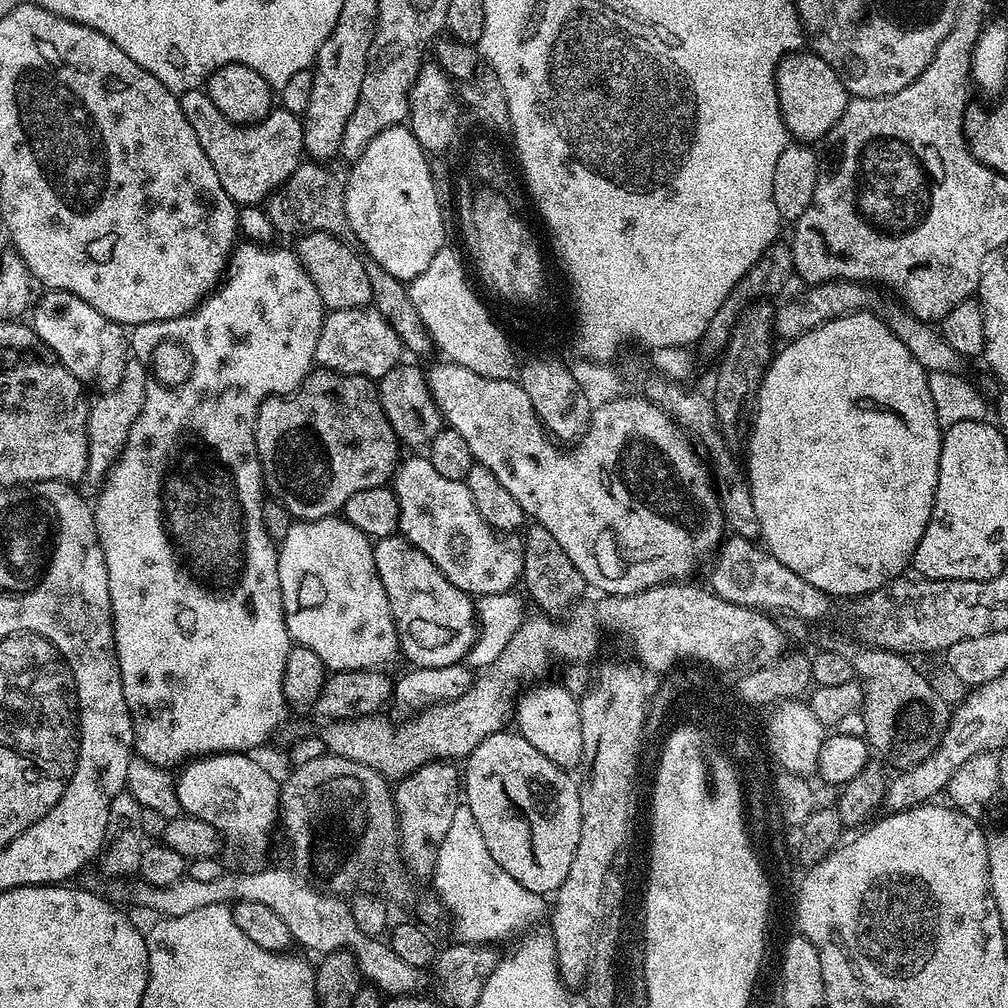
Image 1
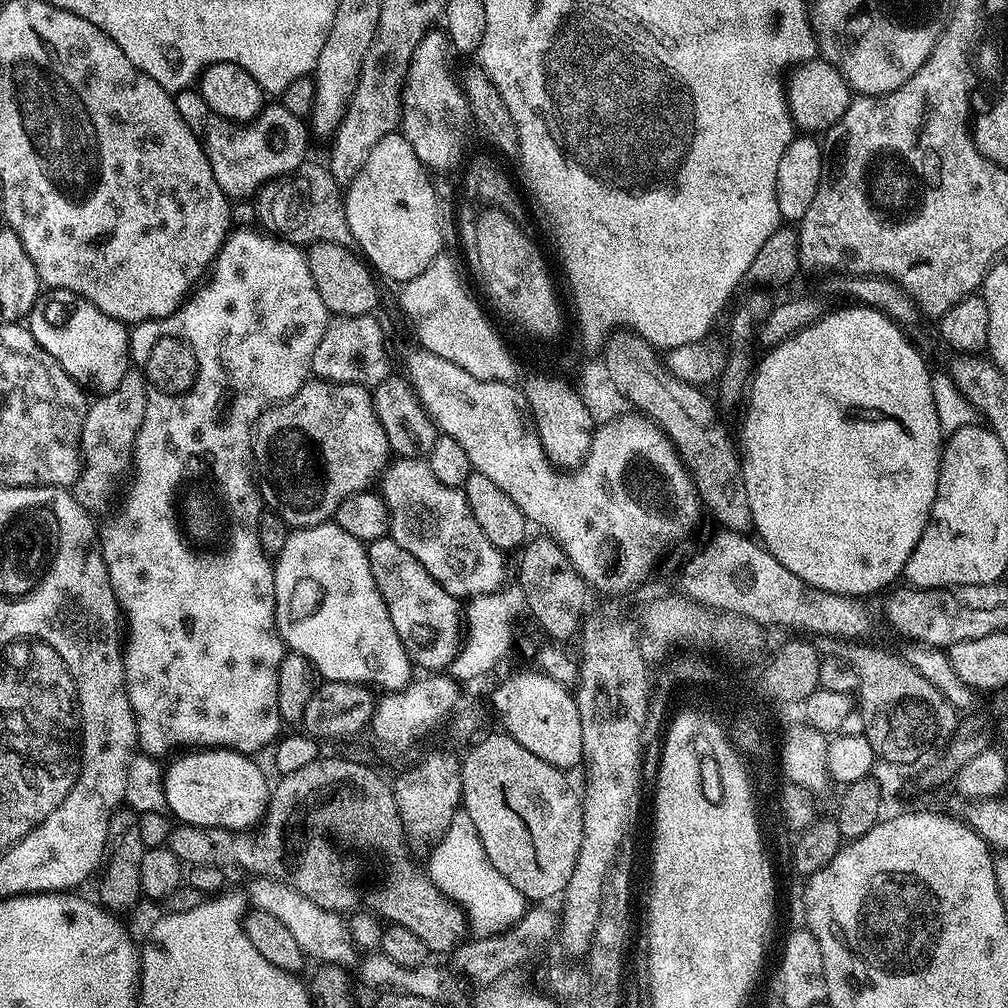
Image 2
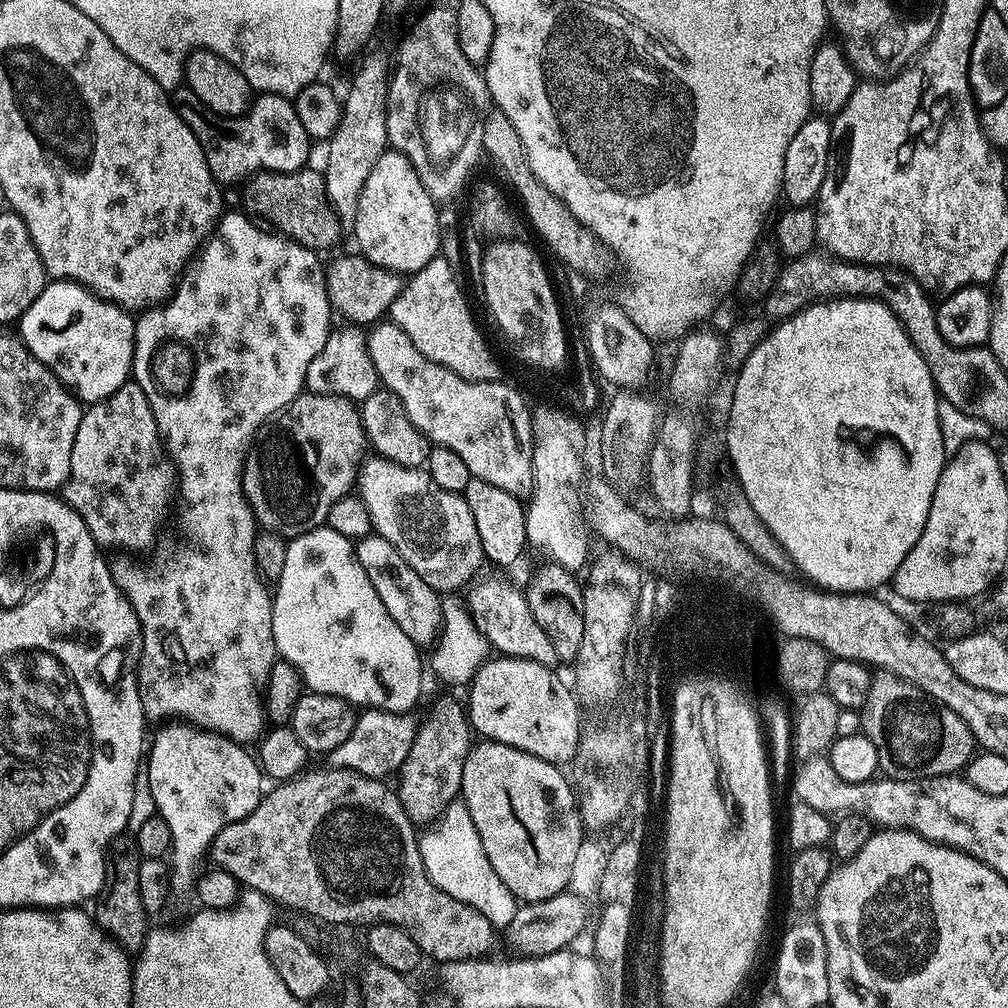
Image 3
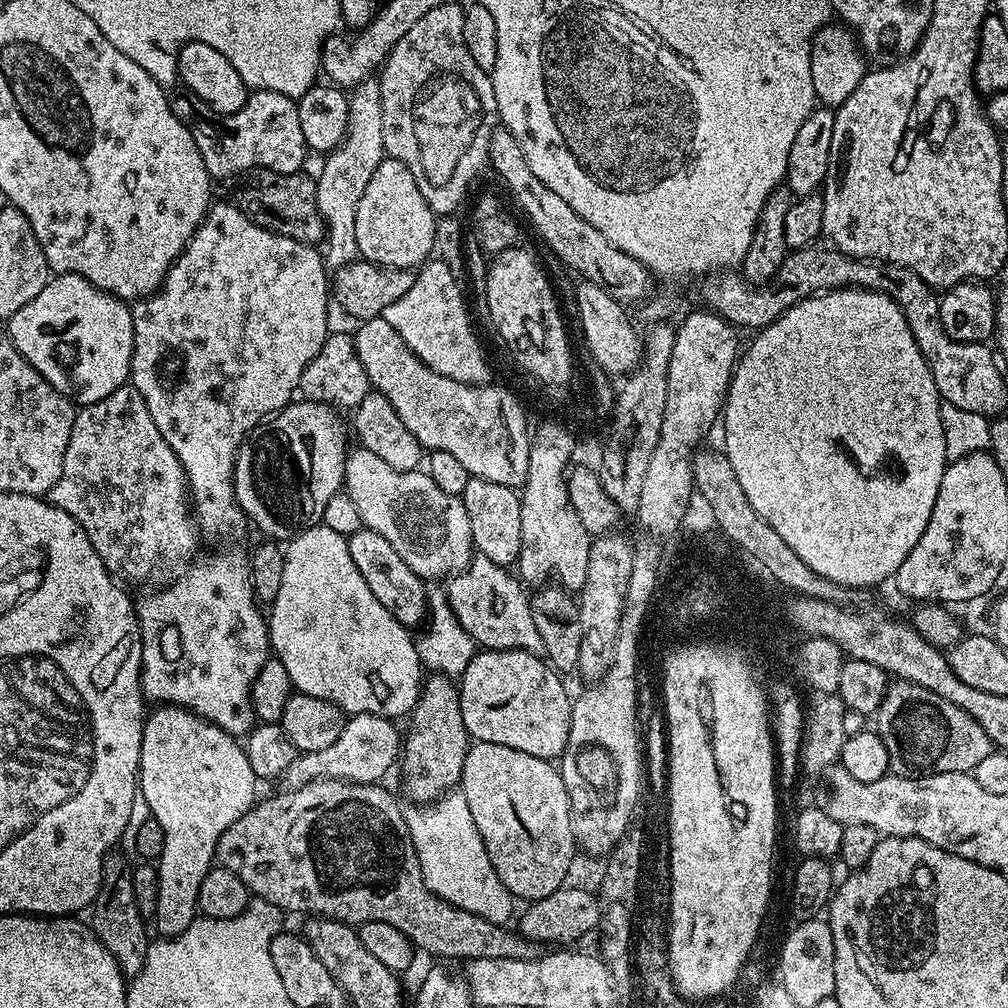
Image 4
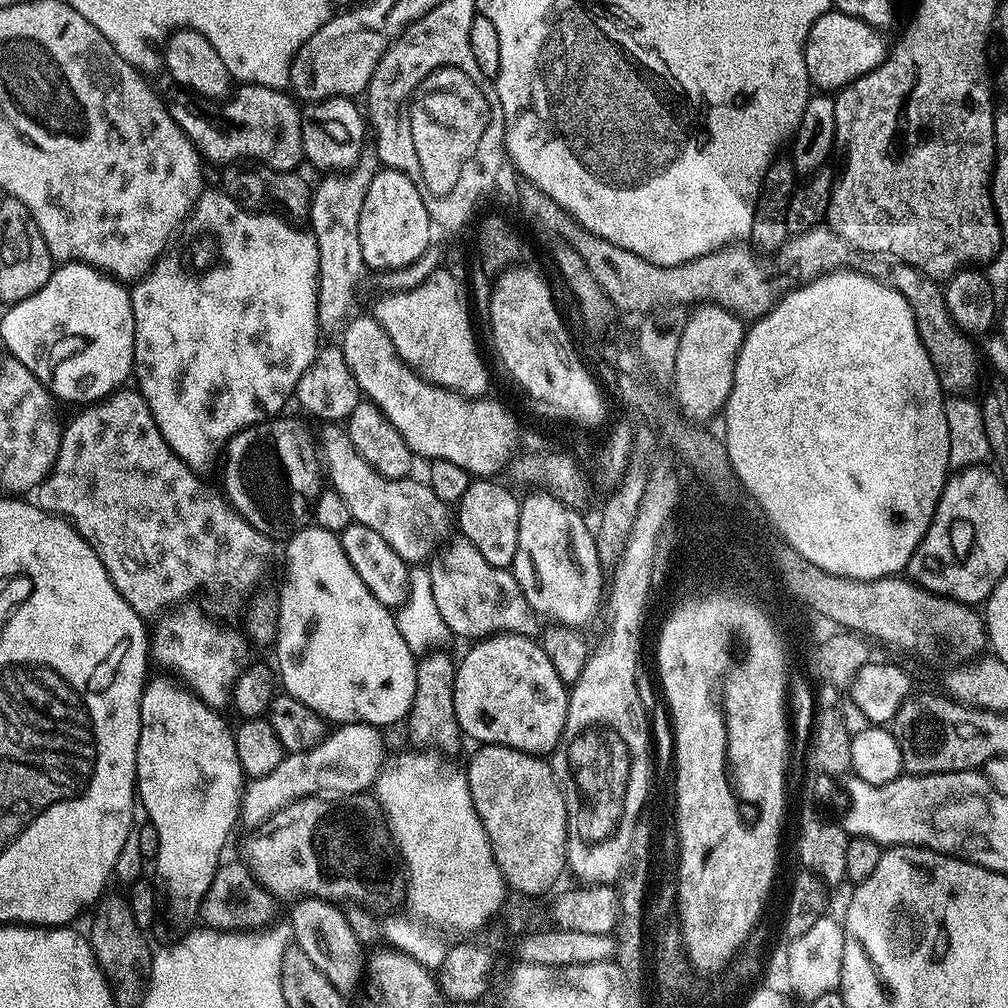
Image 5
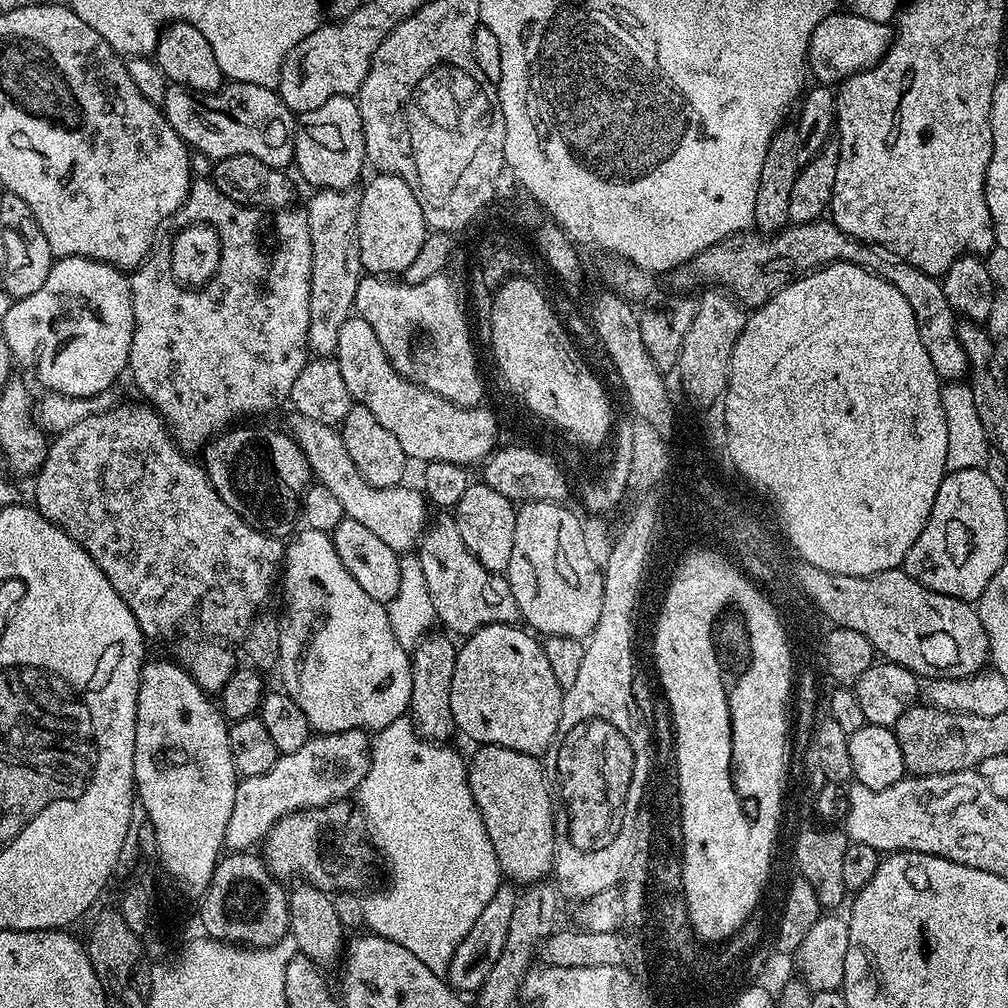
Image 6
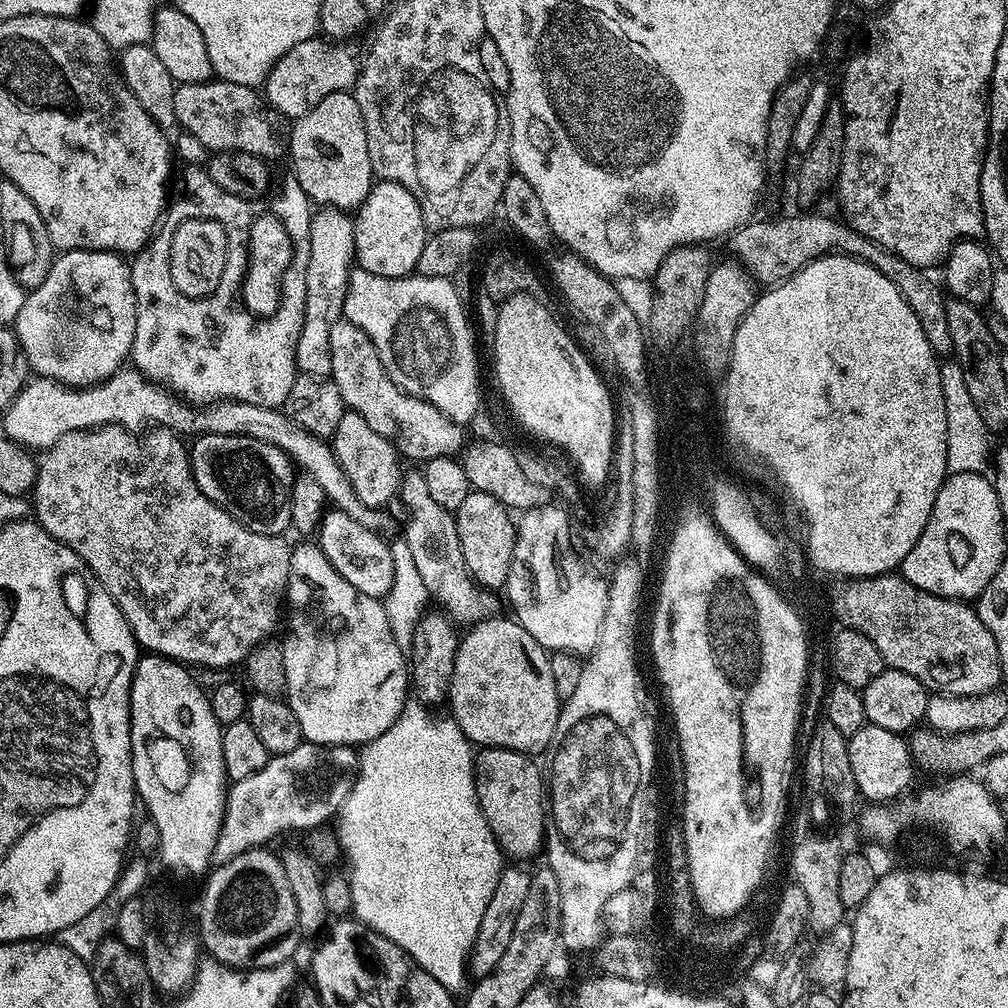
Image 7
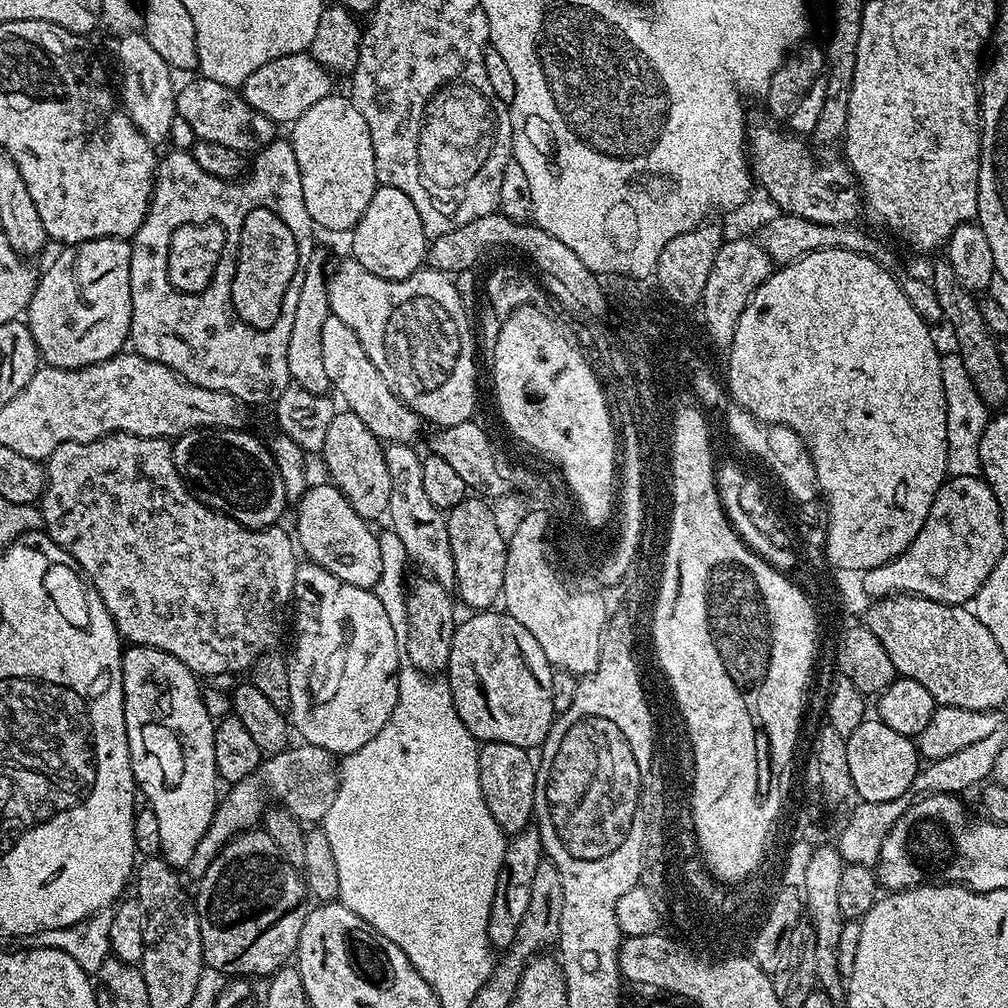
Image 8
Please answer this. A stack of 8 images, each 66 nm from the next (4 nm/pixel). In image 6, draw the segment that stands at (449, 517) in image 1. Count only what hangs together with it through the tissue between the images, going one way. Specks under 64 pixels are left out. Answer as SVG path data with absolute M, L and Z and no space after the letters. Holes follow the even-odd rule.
M295 410L289 413L283 427L302 450L313 477L319 484L326 486L326 490L330 490L338 502L342 502L345 517L354 522L362 522L362 526L378 534L378 538L382 538L382 542L386 542L386 546L390 546L397 554L411 553L420 543L420 538L430 523L430 504L423 491L419 487L404 488L405 486L373 488L358 470L354 458L350 458L339 427L314 422L314 418L306 418Z

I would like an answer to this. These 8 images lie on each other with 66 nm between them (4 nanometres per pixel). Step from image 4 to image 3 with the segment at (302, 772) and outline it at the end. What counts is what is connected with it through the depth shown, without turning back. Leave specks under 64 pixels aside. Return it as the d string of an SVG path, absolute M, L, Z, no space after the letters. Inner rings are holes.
M370 708L361 711L356 718L356 725L350 734L350 738L346 738L346 742L342 742L342 746L338 746L330 753L330 760L337 768L349 768L363 776L374 776L377 778L388 778L388 775L399 773L402 762L406 762L406 754L410 754L410 746L416 737L416 729L418 727L417 717L405 712L387 712L381 708Z

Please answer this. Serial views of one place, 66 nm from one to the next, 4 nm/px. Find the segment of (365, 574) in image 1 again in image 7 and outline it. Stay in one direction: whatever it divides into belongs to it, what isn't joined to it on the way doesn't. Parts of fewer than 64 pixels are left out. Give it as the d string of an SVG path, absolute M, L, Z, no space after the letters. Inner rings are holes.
M319 543L295 545L290 558L290 574L288 575L288 591L286 593L286 620L288 616L288 637L283 637L284 665L286 666L286 699L294 710L294 718L298 718L300 735L310 744L347 744L349 746L363 746L369 744L378 734L390 730L397 723L400 711L404 708L408 696L410 700L410 664L406 659L405 649L394 642L394 634L390 630L390 622L386 618L383 603L370 594L362 594L362 590L354 590L334 566L326 558Z

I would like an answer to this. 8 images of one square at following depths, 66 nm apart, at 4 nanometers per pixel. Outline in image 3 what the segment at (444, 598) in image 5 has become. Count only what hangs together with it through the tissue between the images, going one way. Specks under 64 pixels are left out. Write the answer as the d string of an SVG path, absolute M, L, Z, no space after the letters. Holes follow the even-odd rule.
M488 580L473 585L466 596L466 603L473 619L477 620L480 630L487 638L489 645L501 655L514 657L517 660L538 662L544 667L555 667L559 660L551 645L550 638L542 630L542 626L534 619L526 602L523 591L496 580Z

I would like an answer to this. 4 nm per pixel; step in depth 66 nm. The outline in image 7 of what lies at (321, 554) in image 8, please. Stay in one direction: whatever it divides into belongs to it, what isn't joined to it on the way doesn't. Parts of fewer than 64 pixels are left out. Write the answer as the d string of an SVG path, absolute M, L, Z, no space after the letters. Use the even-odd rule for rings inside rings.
M339 510L325 511L318 529L318 543L326 554L330 566L354 586L354 590L362 590L362 594L370 594L377 598L387 596L394 580L394 560L389 541L374 528L362 526L350 514Z

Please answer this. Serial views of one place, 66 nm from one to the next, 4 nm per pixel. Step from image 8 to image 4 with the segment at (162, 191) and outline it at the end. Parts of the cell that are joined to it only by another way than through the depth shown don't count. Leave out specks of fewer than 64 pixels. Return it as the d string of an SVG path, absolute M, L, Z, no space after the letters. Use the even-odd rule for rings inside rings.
M216 202L209 207L207 216L200 224L200 229L192 235L190 242L184 247L183 254L168 269L164 276L164 283L160 285L159 290L131 305L134 346L132 347L130 383L136 387L138 394L142 394L150 410L150 418L154 418L154 426L158 426L162 438L166 438L166 442L172 447L178 462L184 468L184 479L188 481L190 493L190 507L199 531L203 535L205 532L216 544L228 544L231 540L240 540L244 536L246 517L234 494L236 458L242 448L240 443L243 440L245 443L246 437L253 428L267 421L293 399L292 391L295 393L299 389L300 379L308 369L308 363L315 358L318 350L322 350L328 341L330 335L328 300L330 304L330 272L319 247L303 244L294 238L286 238L276 232L271 232L269 228L258 226L245 212L241 212L235 203L219 204Z

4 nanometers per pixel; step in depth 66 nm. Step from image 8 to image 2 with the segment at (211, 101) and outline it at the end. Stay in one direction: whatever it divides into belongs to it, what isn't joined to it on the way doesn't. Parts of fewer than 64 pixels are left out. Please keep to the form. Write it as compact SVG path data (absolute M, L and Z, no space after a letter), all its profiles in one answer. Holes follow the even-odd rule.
M195 87L183 88L175 93L174 99L178 114L182 114L182 122L186 122L186 126L190 126L190 130L194 130L200 139L218 186L230 198L251 197L260 191L266 181L284 176L294 171L299 164L305 163L307 156L304 155L308 152L310 137L309 125L301 117L286 110L283 103L269 103L247 124L237 124L234 120L214 114L214 110L206 106Z

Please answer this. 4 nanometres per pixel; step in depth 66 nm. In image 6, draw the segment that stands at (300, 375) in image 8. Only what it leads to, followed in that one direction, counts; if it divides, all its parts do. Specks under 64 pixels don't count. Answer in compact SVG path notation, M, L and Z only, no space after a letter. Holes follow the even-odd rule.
M335 188L316 190L311 194L312 201L306 207L307 231L312 243L308 350L317 357L328 358L338 346L338 330L342 330L342 322L353 315L358 282L362 279L356 233L360 198L355 191Z

